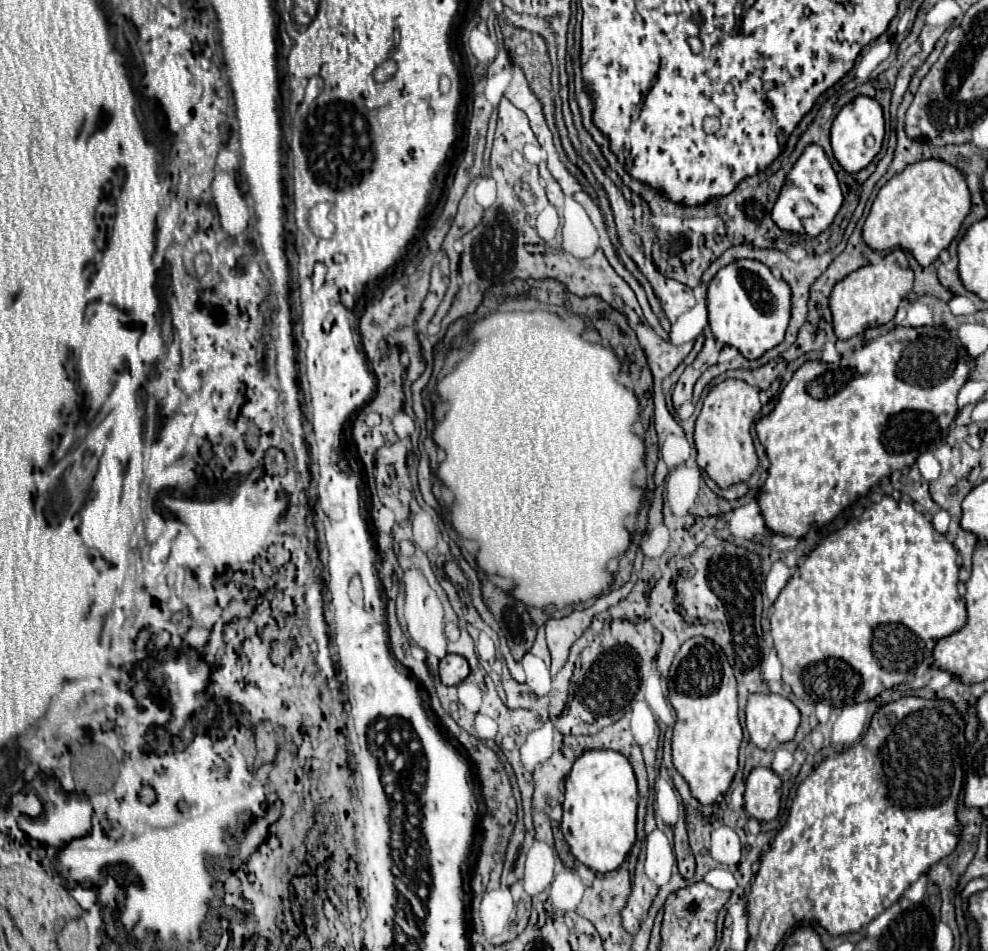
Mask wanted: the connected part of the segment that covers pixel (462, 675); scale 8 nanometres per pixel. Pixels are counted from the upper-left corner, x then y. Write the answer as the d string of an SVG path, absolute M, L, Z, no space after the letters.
M445 655L439 663L441 683L445 685L459 685L469 675L469 663L461 655Z

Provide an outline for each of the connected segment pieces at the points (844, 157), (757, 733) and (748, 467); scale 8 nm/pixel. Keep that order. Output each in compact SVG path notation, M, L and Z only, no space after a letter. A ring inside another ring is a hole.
M857 97L853 103L847 103L833 121L831 127L833 155L847 173L857 173L877 157L883 145L883 135L885 135L885 121L883 121L881 105L875 99Z
M755 693L747 701L745 729L759 749L793 741L799 723L799 709L783 695Z
M739 379L723 381L721 385L713 387L705 397L703 409L695 423L697 463L721 489L745 483L757 469L759 461L753 447L751 425L759 413L761 413L759 389Z

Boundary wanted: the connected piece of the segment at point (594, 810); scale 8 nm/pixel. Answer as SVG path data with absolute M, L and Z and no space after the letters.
M609 749L585 751L565 779L561 829L571 853L597 873L619 869L635 843L637 801L637 781L621 753Z

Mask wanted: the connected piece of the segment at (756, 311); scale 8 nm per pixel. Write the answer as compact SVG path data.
M741 259L723 267L711 279L707 289L707 311L715 339L735 347L743 357L753 361L785 339L791 321L791 291L789 285L775 279L763 263Z

